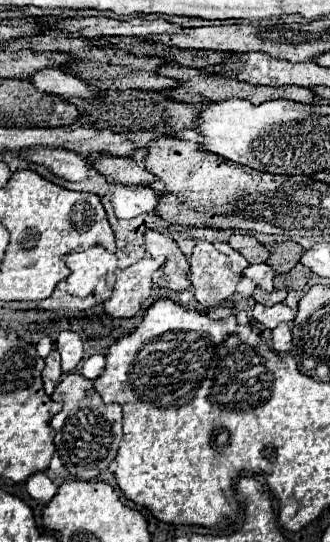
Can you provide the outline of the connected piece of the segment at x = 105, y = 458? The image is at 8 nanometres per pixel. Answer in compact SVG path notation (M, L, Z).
M63 374L59 386L53 392L53 400L63 402L63 410L53 416L55 448L71 476L79 480L93 480L115 458L121 440L121 406L105 404L93 390L93 384L81 374Z

